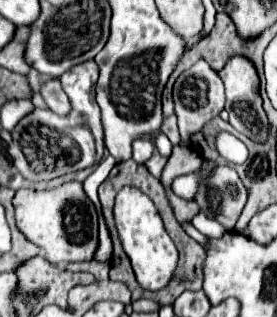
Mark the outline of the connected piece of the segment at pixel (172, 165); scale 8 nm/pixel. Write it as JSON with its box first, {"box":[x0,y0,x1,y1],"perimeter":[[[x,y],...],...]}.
{"box":[162,146,202,176],"perimeter":[[[174,146],[172,154],[162,170],[162,176],[182,176],[188,172],[200,170],[200,166],[202,166],[202,156],[196,150]]]}

